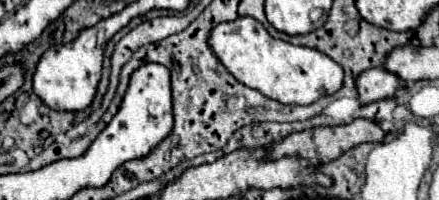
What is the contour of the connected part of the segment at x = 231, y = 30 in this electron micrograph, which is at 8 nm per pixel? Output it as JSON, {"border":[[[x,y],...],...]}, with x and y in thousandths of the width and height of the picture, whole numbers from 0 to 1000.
{"border":[[[576,85],[490,125],[476,165],[476,235],[540,405],[649,525],[708,525],[736,475],[759,475],[781,405],[781,345],[759,295],[722,245],[622,195]]]}

